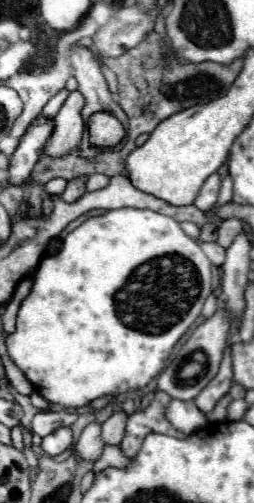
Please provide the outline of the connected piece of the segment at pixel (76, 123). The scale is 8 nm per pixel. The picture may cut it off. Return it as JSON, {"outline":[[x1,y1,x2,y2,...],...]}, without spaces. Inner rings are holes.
{"outline":[[74,91,68,95,66,103,58,111,54,119,52,135,48,137,44,145,44,155,48,157,64,157,72,149,78,147,84,131,84,121,80,117,80,107,84,105,84,97]]}

